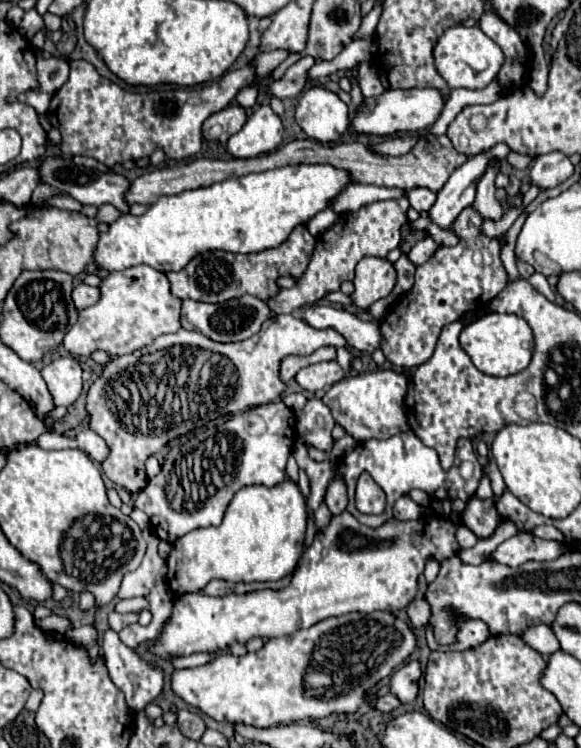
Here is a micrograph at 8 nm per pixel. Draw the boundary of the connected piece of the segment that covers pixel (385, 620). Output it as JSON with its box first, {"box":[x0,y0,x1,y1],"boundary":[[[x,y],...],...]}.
{"box":[172,612,414,728],"boundary":[[[352,612],[336,618],[326,618],[306,630],[298,630],[282,638],[270,638],[260,650],[248,652],[246,656],[234,656],[226,652],[204,666],[176,670],[172,676],[172,690],[184,702],[200,708],[204,714],[212,716],[218,722],[244,722],[258,728],[290,724],[298,720],[318,720],[332,714],[356,714],[362,706],[366,706],[368,692],[382,678],[390,676],[398,666],[402,666],[414,650],[414,628],[402,618],[392,616],[390,612],[376,612],[374,616]]]}

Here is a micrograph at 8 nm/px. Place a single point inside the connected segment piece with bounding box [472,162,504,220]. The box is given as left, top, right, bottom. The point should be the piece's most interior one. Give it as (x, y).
(486, 205)

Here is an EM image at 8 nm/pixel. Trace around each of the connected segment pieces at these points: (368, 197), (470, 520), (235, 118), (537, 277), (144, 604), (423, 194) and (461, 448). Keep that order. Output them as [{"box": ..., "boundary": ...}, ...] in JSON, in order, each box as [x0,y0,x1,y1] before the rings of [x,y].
[{"box":[332,184,404,212],"boundary":[[[356,184],[348,186],[332,204],[334,212],[352,212],[358,210],[364,204],[380,202],[380,200],[394,200],[398,196],[404,196],[404,190],[400,188],[386,188],[386,186],[374,186],[374,184]]]},{"box":[462,496,502,538],"boundary":[[[472,496],[466,504],[466,510],[462,512],[464,526],[468,526],[478,538],[490,538],[502,522],[502,516],[498,516],[494,504],[494,498],[482,500],[478,496]]]},{"box":[202,104,248,142],"boundary":[[[230,104],[224,110],[212,114],[204,122],[204,126],[202,126],[204,138],[208,142],[210,140],[214,140],[214,142],[228,142],[230,136],[234,136],[236,132],[242,130],[246,120],[248,120],[246,110],[240,104]]]},{"box":[530,274,556,302],"boundary":[[[532,274],[530,276],[530,284],[540,292],[540,294],[544,294],[550,302],[556,302],[556,294],[554,294],[554,290],[550,288],[550,284],[548,284],[548,280],[546,280],[546,276],[542,276],[542,274]]]},{"box":[116,596,148,614],"boundary":[[[138,596],[138,598],[128,598],[128,600],[118,600],[116,604],[116,612],[120,614],[126,614],[126,612],[142,612],[142,610],[148,610],[148,598],[146,596]]]},{"box":[408,188,436,212],"boundary":[[[412,188],[408,194],[408,202],[418,212],[428,212],[436,200],[436,194],[428,188]]]},{"box":[456,438,476,462],"boundary":[[[460,438],[460,440],[458,440],[458,446],[456,446],[456,458],[458,458],[458,462],[464,462],[464,460],[476,462],[476,454],[474,454],[474,448],[472,448],[470,440],[466,440],[466,438]]]}]

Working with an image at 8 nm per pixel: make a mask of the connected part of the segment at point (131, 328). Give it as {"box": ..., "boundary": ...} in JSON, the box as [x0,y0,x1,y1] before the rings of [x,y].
{"box":[64,264,180,358],"boundary":[[[140,264],[120,272],[110,272],[102,280],[98,304],[78,312],[78,322],[64,336],[64,348],[74,356],[86,358],[94,350],[124,356],[152,344],[158,336],[178,332],[180,328],[180,300],[170,292],[166,274]]]}

